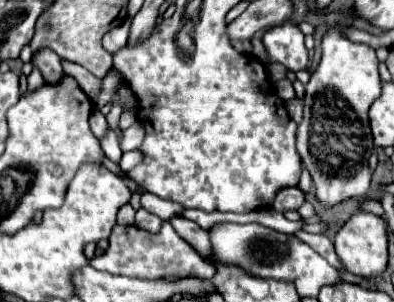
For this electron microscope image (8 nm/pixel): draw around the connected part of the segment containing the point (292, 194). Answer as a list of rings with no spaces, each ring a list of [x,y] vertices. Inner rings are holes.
[[[287,187],[277,193],[277,197],[273,201],[273,209],[275,211],[291,211],[291,209],[301,207],[303,201],[305,201],[305,195],[297,187]]]

